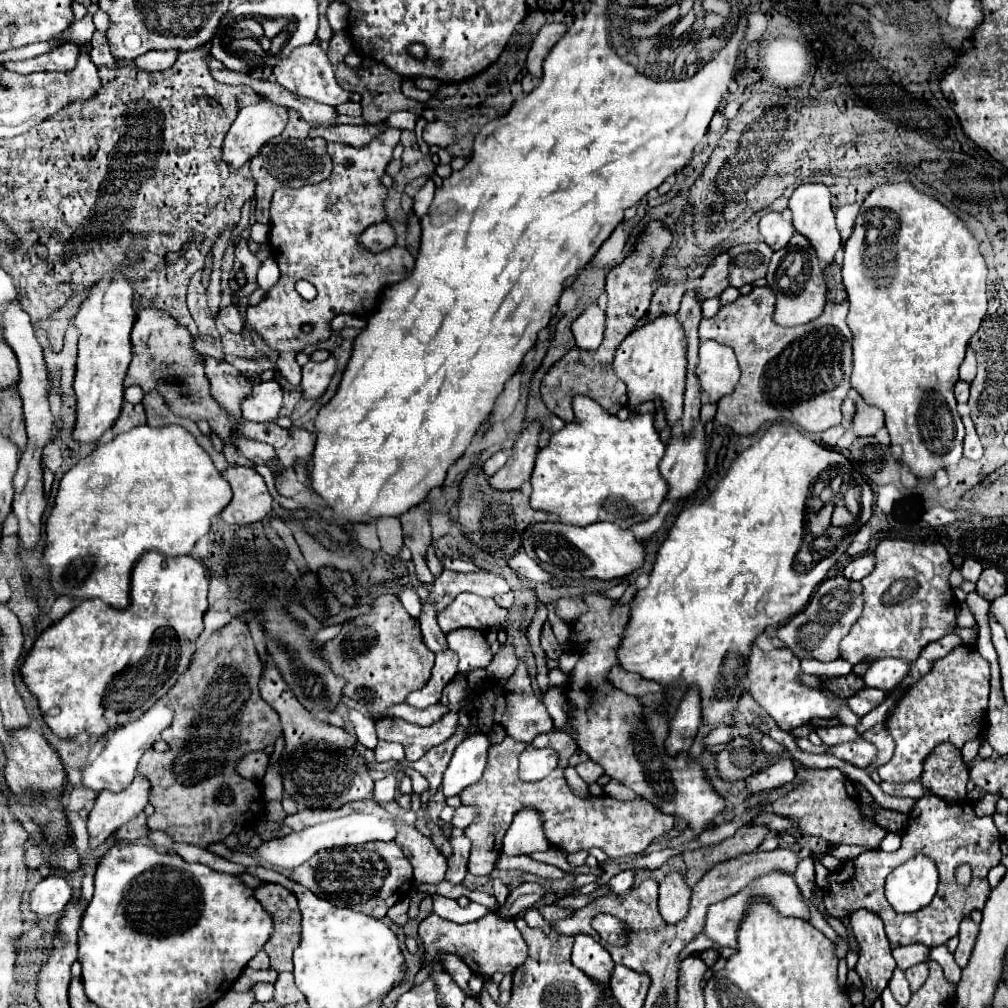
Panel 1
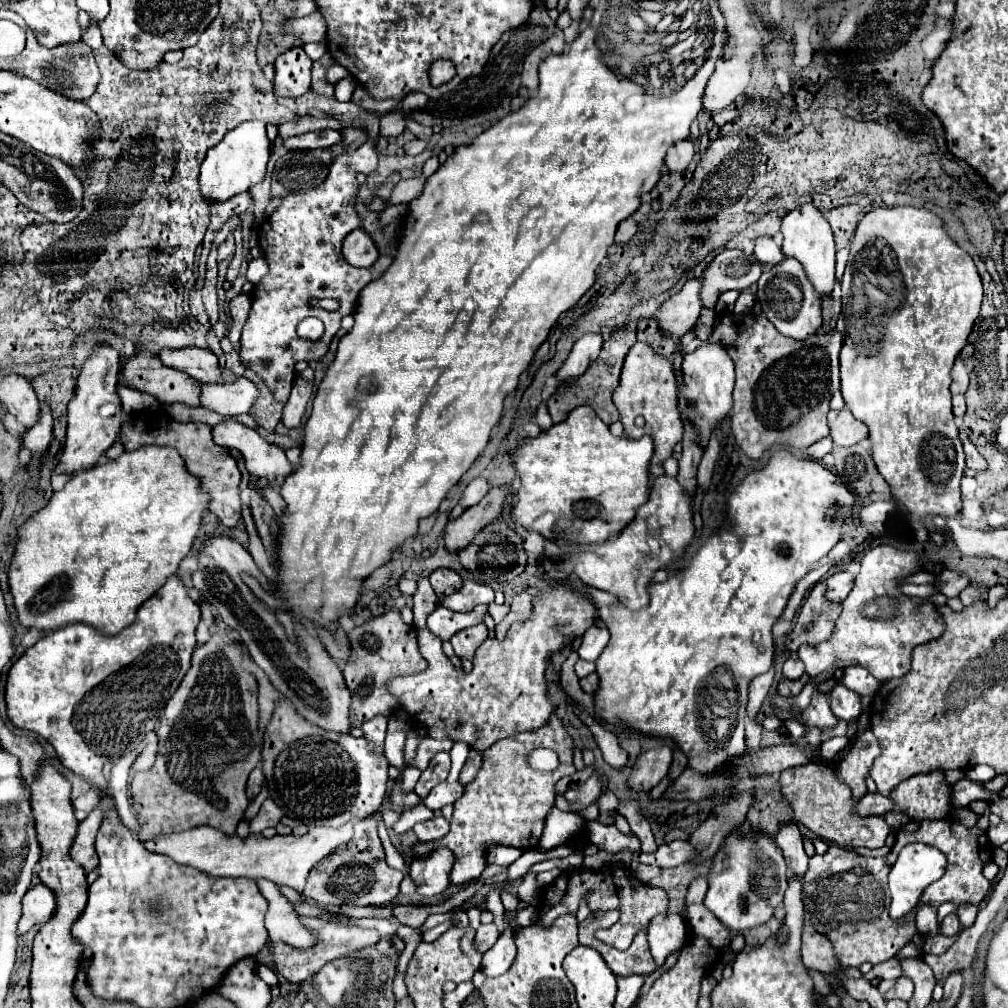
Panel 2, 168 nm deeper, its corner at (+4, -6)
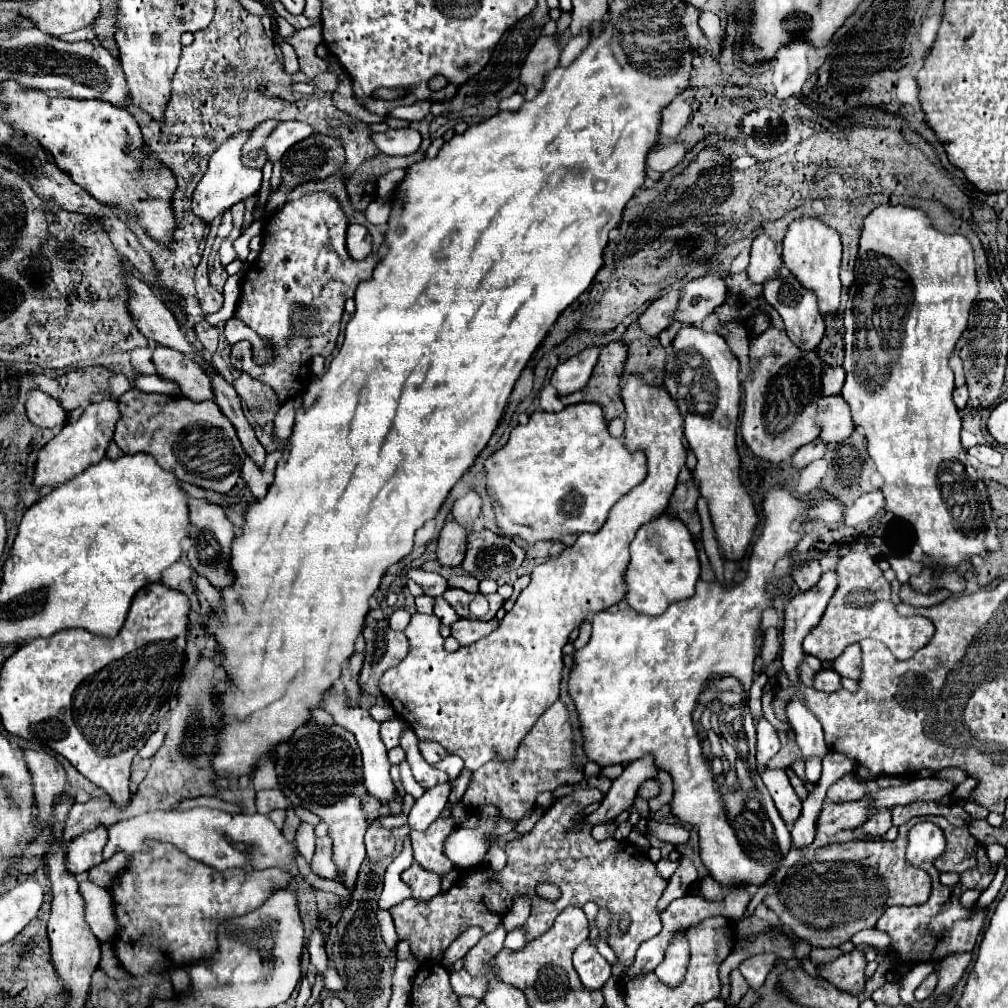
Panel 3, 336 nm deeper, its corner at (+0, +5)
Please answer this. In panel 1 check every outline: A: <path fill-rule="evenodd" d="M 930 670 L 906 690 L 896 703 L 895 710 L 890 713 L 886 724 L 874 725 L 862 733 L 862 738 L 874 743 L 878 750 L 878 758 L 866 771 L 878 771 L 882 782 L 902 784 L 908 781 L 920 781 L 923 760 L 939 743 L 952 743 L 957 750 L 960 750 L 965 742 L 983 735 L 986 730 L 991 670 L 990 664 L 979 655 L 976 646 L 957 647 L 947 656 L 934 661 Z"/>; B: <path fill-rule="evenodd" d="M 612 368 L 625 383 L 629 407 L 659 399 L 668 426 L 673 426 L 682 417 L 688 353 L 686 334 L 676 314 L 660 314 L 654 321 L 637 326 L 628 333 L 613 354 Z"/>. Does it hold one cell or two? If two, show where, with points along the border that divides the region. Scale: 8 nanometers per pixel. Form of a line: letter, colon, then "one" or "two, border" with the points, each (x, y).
A: two, border (886, 724), (887, 731), (894, 740), (895, 746), (890, 758), (876, 770)
B: one

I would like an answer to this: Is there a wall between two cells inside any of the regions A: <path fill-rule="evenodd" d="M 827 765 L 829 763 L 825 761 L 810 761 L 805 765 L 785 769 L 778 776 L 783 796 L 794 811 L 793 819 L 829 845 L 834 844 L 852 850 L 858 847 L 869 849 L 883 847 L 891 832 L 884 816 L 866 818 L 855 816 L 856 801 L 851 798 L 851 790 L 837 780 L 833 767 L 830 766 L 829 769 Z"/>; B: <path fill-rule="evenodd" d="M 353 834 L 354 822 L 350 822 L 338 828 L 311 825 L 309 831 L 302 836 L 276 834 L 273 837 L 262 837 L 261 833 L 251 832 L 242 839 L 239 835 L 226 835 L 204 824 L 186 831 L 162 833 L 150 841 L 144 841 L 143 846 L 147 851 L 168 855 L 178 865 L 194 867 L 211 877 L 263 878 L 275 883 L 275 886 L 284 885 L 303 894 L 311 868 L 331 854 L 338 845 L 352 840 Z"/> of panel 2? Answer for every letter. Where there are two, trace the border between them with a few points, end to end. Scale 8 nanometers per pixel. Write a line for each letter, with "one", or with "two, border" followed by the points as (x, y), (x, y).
A: one
B: one

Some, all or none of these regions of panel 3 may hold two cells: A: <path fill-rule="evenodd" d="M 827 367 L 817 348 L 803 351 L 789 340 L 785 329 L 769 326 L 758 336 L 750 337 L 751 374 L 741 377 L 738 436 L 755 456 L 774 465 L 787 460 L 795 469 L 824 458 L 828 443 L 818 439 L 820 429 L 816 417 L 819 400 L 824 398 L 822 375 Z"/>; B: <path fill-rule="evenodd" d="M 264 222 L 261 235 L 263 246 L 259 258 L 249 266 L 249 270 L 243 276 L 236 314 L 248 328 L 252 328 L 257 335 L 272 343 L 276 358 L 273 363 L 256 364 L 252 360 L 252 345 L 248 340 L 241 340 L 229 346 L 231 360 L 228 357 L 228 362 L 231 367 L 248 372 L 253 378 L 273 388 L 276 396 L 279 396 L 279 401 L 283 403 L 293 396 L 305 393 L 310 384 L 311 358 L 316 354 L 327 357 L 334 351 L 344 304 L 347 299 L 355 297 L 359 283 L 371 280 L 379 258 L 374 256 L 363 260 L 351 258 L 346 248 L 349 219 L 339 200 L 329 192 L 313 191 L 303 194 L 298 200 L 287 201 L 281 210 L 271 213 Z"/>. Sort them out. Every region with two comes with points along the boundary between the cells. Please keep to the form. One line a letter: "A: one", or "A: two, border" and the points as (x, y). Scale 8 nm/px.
A: two, border (817, 439), (812, 439), (802, 445), (789, 458), (789, 461)
B: one

